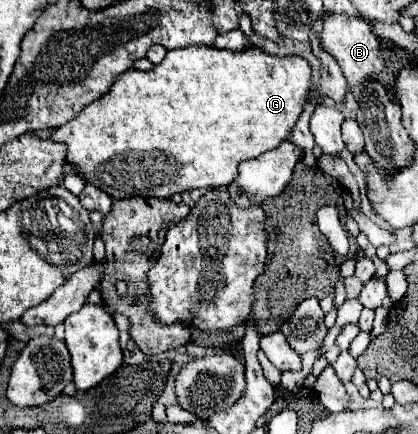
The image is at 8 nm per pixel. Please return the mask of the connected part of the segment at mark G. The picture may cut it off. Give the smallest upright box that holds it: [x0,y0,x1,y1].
[50,45,310,199]

